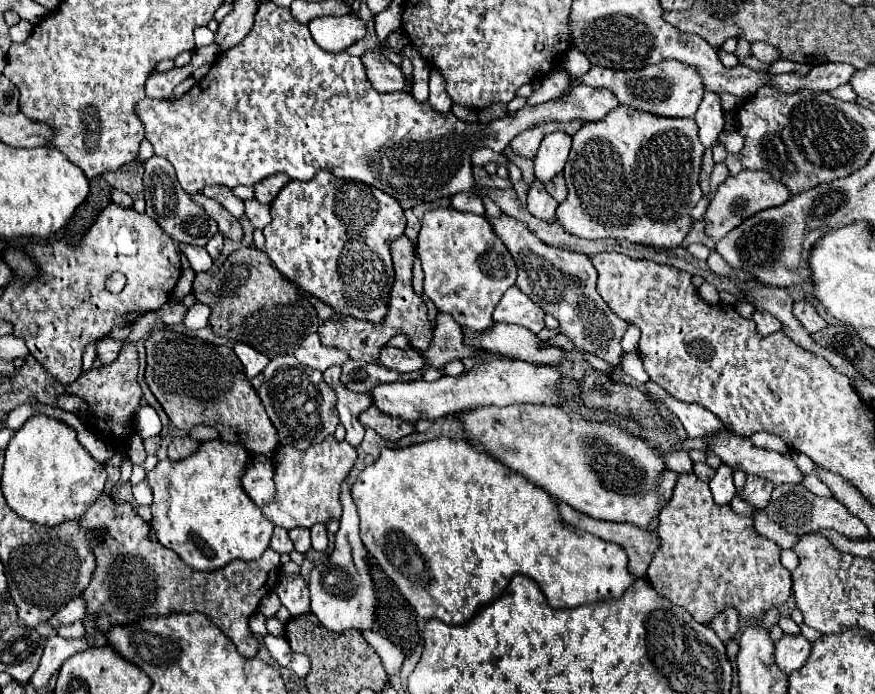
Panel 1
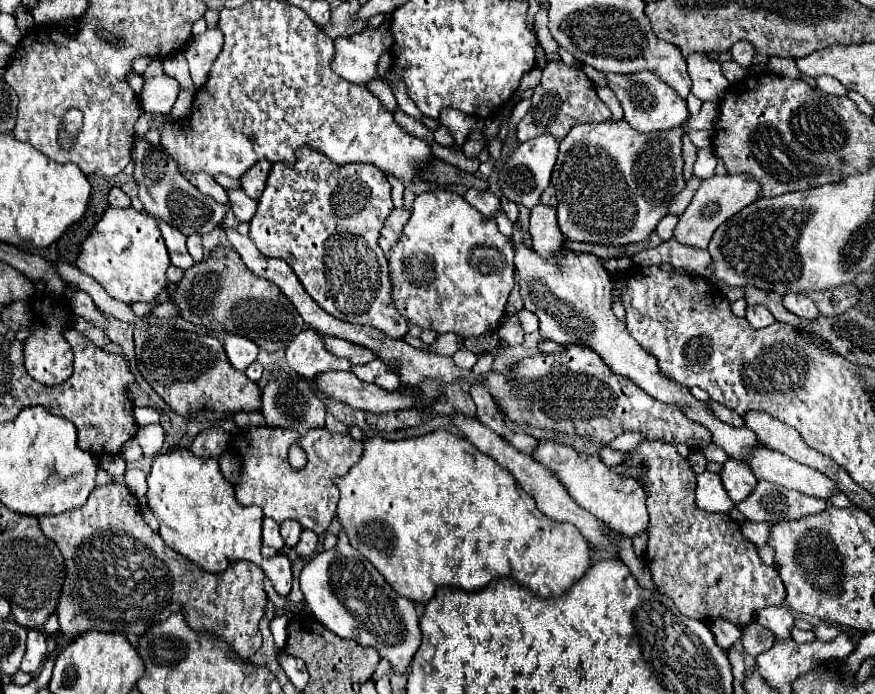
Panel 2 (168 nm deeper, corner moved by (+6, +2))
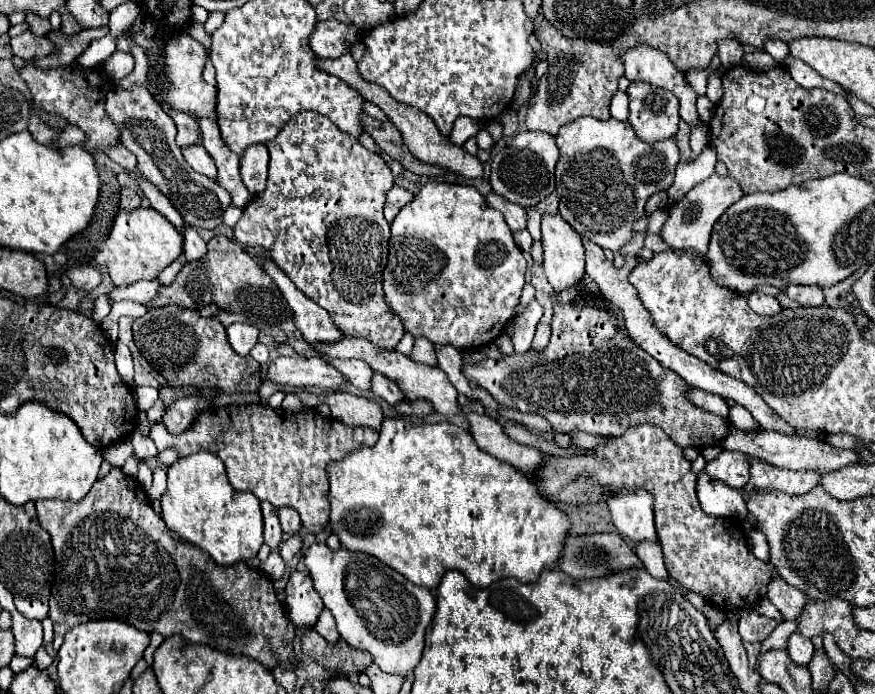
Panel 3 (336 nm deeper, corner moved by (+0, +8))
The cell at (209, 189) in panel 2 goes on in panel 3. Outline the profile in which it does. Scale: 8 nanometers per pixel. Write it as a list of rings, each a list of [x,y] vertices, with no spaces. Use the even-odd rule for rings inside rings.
[[[195,144],[195,146],[189,146],[189,148],[183,148],[183,156],[195,168],[195,172],[201,172],[201,174],[205,174],[209,178],[217,176],[217,168],[213,164],[213,158],[207,154],[203,144]]]

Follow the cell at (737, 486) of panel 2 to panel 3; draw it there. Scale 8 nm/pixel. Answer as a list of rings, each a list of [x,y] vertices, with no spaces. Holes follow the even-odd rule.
[[[723,450],[715,460],[709,460],[703,468],[711,478],[725,482],[731,488],[741,490],[749,480],[749,462],[741,452]]]

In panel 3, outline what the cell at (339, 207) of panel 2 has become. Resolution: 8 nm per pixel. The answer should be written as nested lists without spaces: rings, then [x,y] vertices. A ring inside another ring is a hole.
[[[299,112],[297,116],[293,116],[293,120],[289,120],[289,124],[285,124],[285,128],[281,128],[279,136],[275,136],[273,142],[267,144],[267,148],[269,148],[269,158],[271,158],[269,160],[267,188],[263,192],[255,194],[253,200],[249,202],[249,206],[243,208],[243,216],[239,218],[237,226],[233,228],[235,240],[241,246],[259,246],[259,248],[263,248],[271,256],[271,260],[281,270],[285,270],[285,274],[293,280],[293,284],[307,298],[311,298],[315,304],[319,304],[321,308],[325,308],[329,312],[333,324],[337,324],[337,328],[343,336],[347,336],[347,338],[365,338],[381,350],[395,350],[395,346],[399,344],[399,340],[403,338],[405,332],[403,332],[403,324],[397,318],[397,314],[391,312],[391,308],[387,306],[387,302],[383,298],[383,288],[381,288],[383,270],[385,270],[385,264],[387,264],[387,244],[389,244],[389,222],[383,216],[383,204],[385,204],[385,194],[393,186],[391,168],[385,164],[385,160],[381,156],[377,156],[375,152],[361,146],[355,136],[345,136],[345,132],[341,132],[329,118],[321,116],[319,112]]]

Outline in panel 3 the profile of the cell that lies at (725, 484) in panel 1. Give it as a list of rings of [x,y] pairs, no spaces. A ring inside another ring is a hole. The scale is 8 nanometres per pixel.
[[[705,472],[699,474],[697,498],[701,502],[703,512],[707,512],[709,516],[733,516],[733,518],[747,516],[747,506],[741,492],[729,488],[727,484],[721,484],[719,480],[713,480]]]

